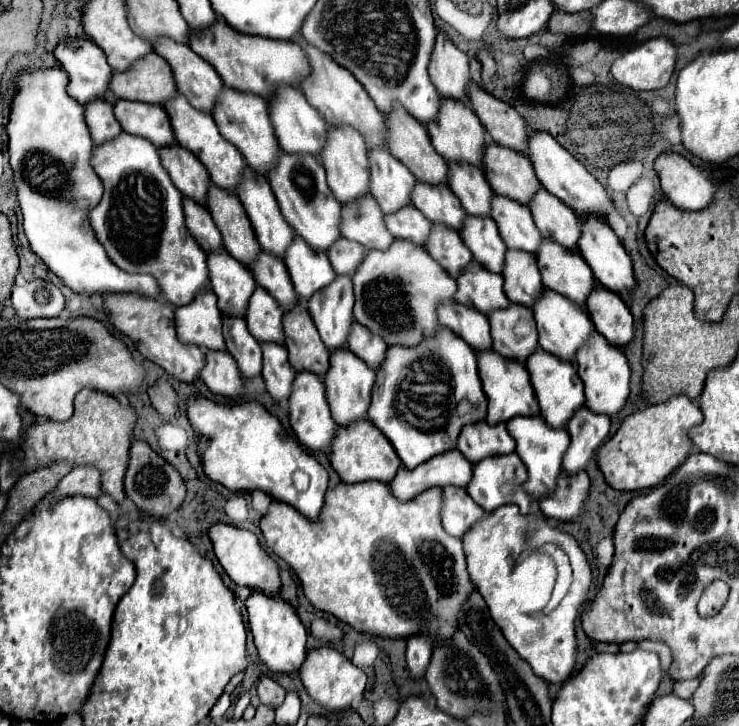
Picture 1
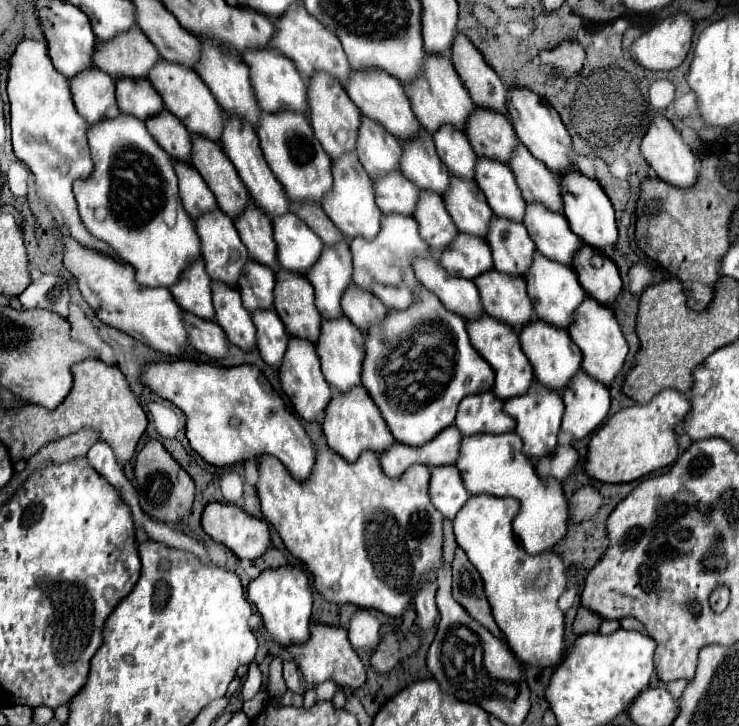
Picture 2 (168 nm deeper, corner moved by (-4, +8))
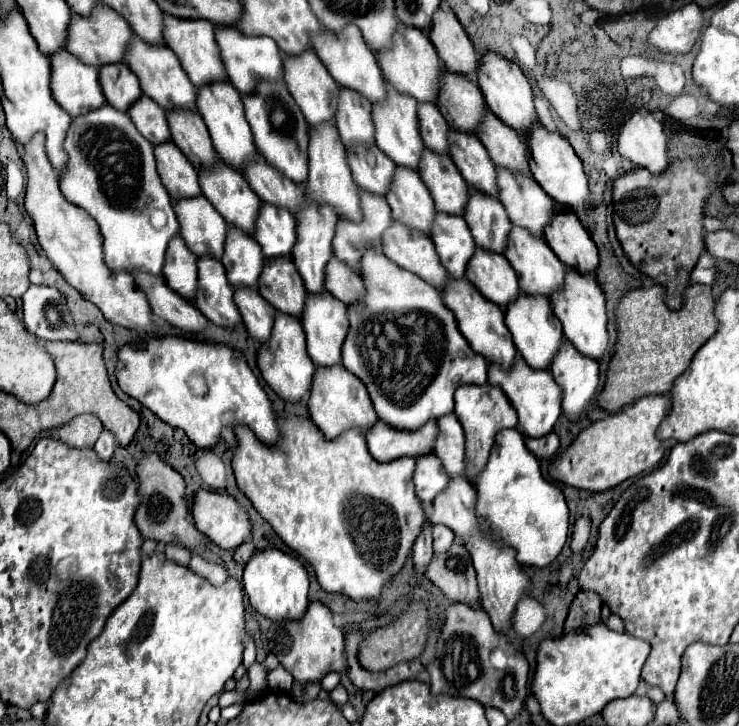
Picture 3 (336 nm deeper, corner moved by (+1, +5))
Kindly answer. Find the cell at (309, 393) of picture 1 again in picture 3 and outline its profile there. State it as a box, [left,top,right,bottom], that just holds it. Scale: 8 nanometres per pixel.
[258,313,316,403]

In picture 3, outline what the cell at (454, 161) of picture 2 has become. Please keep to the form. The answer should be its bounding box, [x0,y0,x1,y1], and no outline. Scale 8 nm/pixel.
[418,105,450,155]

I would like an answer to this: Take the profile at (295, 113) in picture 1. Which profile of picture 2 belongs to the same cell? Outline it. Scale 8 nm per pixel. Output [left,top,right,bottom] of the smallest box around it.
[245,50,307,112]

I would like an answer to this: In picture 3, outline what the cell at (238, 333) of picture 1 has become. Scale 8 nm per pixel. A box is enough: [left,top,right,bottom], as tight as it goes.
[194,261,242,329]

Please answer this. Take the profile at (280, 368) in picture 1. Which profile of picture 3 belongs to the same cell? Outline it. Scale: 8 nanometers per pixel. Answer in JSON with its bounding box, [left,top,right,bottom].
[234,289,276,343]

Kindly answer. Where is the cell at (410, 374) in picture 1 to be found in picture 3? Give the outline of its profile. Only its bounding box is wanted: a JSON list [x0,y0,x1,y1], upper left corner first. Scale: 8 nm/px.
[342,253,488,431]

